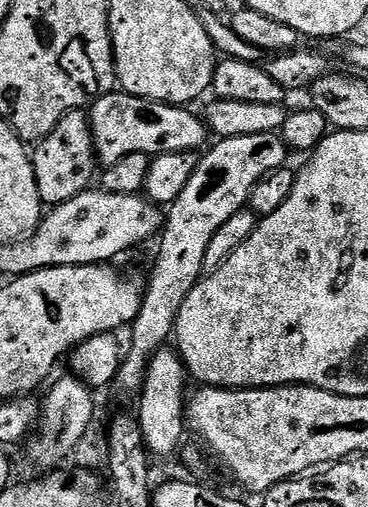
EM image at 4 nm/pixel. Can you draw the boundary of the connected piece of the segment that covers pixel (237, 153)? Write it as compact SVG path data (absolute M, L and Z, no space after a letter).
M276 132L267 134L243 134L239 138L218 139L217 145L213 149L210 147L197 161L195 170L191 178L187 178L187 186L179 193L179 198L175 198L173 204L168 205L167 211L163 216L163 227L159 233L161 245L157 248L157 257L153 260L153 273L147 276L145 285L145 297L141 303L141 309L131 325L133 331L133 341L127 344L127 351L123 356L123 363L117 372L116 383L121 384L125 392L136 393L145 380L145 371L149 365L149 359L153 357L161 348L170 343L177 326L177 315L183 308L183 302L187 300L187 294L197 281L202 279L205 272L205 259L207 258L207 246L211 246L211 238L227 218L231 218L235 213L249 203L251 190L269 172L276 168L286 167L285 152L287 145L280 135Z

